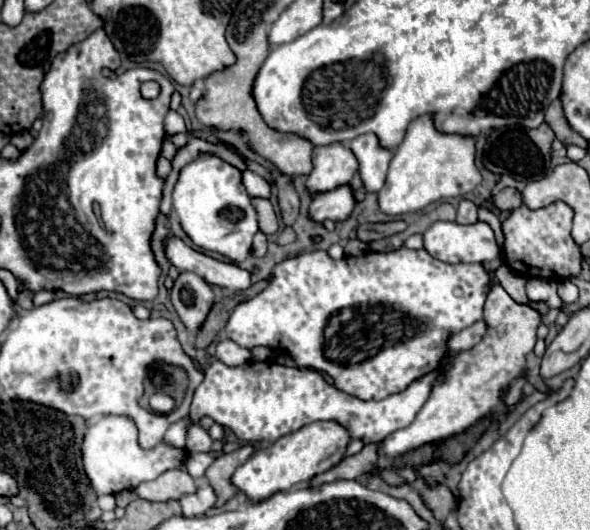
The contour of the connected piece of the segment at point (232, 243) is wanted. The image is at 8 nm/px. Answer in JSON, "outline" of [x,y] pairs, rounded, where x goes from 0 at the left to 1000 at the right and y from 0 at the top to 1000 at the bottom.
{"outline":[[[341,292],[307,319],[292,375],[310,436],[334,466],[375,477],[395,496],[408,496],[425,481],[425,455],[439,436],[436,398],[408,345],[408,323],[402,315],[364,292]]]}

